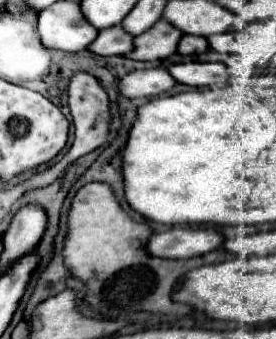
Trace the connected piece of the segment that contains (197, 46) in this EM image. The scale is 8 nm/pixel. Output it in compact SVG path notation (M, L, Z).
M184 35L178 43L178 53L180 55L200 55L208 51L208 41L204 37L194 37L194 35Z

